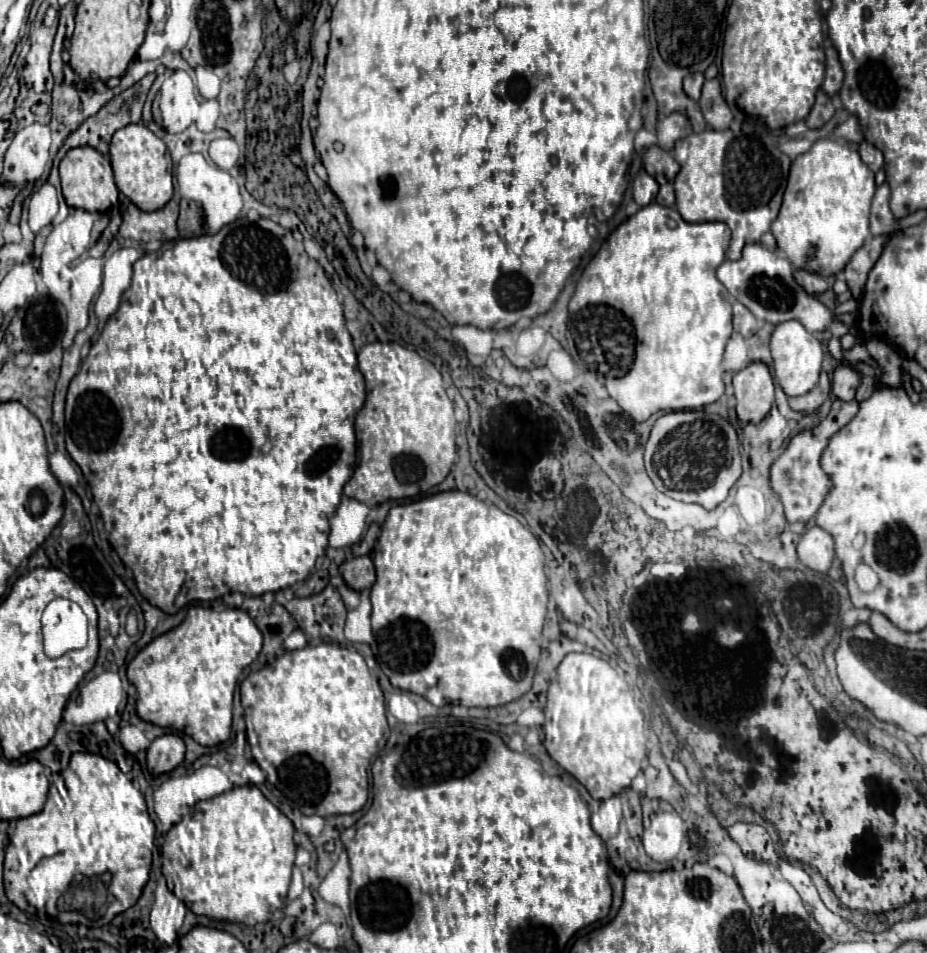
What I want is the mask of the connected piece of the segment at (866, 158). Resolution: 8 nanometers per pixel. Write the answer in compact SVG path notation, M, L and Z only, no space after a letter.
M862 143L860 147L858 147L858 151L860 151L860 157L862 157L862 161L870 167L870 171L878 171L880 167L882 167L882 153L874 147L874 145L870 145L870 143Z

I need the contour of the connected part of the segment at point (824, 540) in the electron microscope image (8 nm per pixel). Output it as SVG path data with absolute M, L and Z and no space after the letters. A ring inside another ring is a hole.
M812 523L806 533L802 533L796 551L802 565L812 571L826 573L834 559L834 541L826 531L822 531L822 527Z

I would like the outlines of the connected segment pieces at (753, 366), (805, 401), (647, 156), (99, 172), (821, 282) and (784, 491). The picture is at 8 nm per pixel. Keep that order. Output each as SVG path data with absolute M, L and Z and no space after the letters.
M754 361L732 379L736 413L744 423L760 423L774 403L774 383L764 363Z
M822 371L818 385L810 393L800 395L800 397L790 397L790 407L802 413L812 413L828 399L828 395L830 395L830 379L826 371Z
M652 145L644 153L644 169L658 181L658 183L670 183L674 181L678 173L678 163L672 159L672 155L658 145Z
M82 145L82 147L70 149L60 163L60 179L62 179L62 195L68 207L80 207L86 211L104 213L118 203L118 189L114 185L110 159L94 151L94 147Z
M796 269L796 271L794 271L794 277L796 277L798 283L800 283L806 291L810 291L812 295L824 293L824 291L828 289L828 281L826 281L826 277L822 277L820 273L808 273L806 269Z
M836 399L830 407L830 413L826 419L822 419L814 429L800 431L794 435L786 447L786 451L772 463L770 467L770 487L778 493L782 505L784 505L784 515L788 523L810 523L812 517L816 515L818 507L822 505L822 499L826 491L830 489L830 481L826 479L826 473L820 467L820 455L826 449L826 443L838 427L844 427L854 415L858 413L858 401L840 401Z

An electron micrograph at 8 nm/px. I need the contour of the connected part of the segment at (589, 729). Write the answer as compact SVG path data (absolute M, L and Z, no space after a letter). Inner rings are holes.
M570 653L558 665L544 707L544 747L548 755L578 779L594 799L610 799L642 771L646 759L646 719L634 701L632 687L604 659Z

